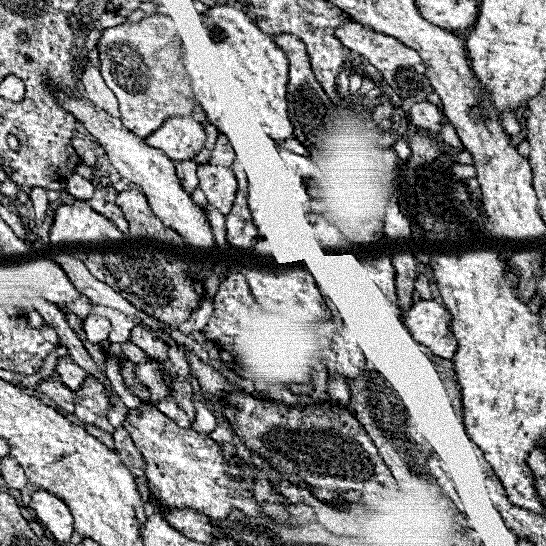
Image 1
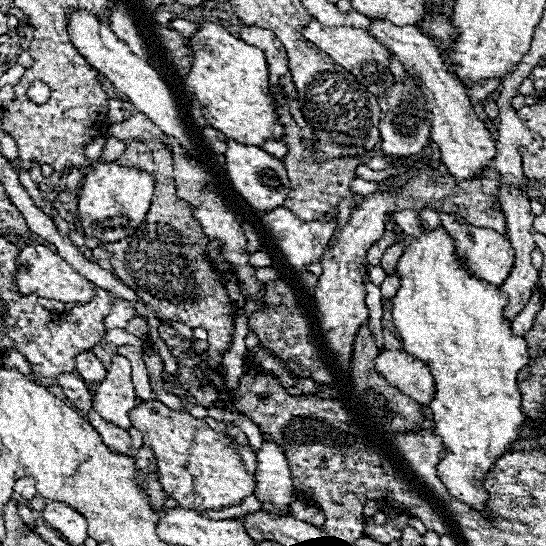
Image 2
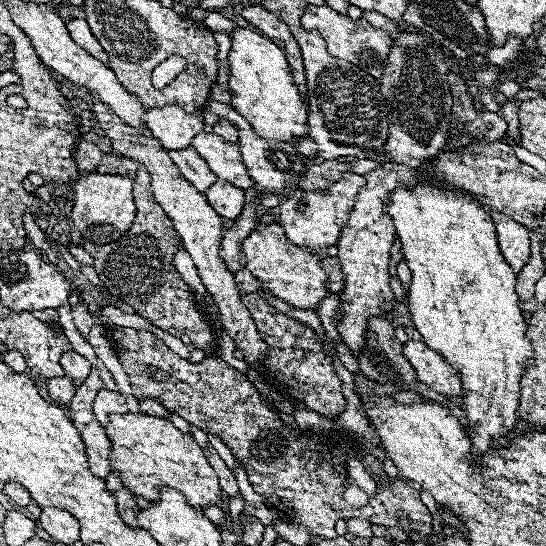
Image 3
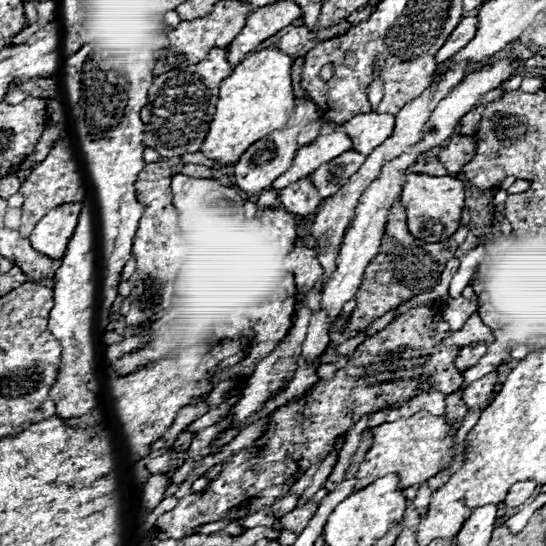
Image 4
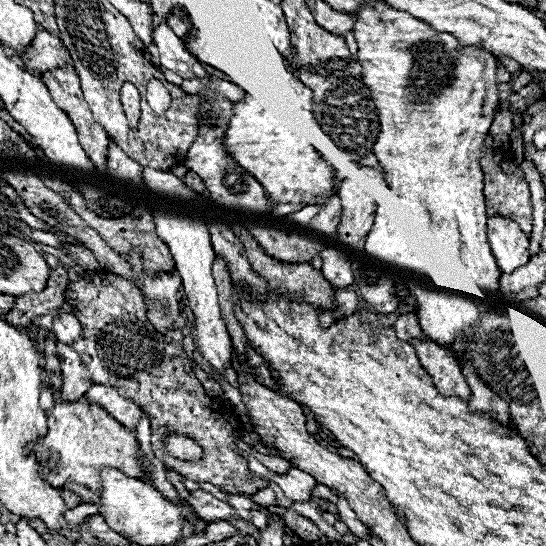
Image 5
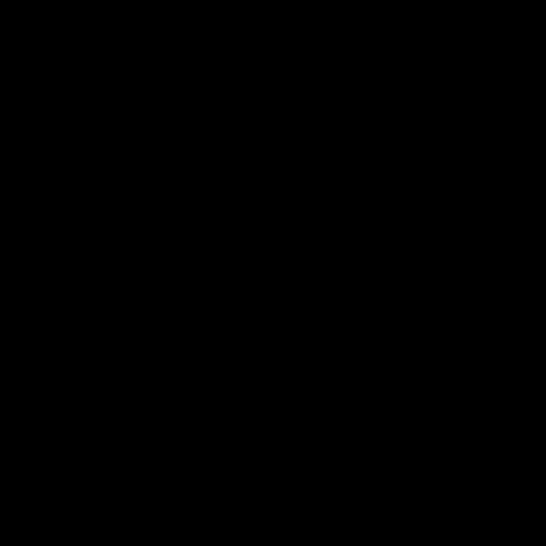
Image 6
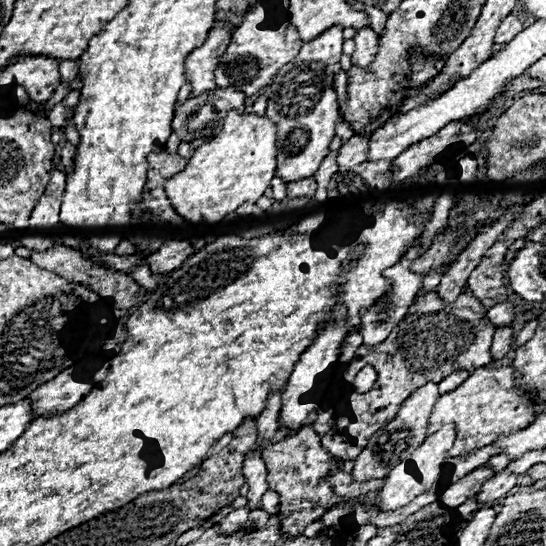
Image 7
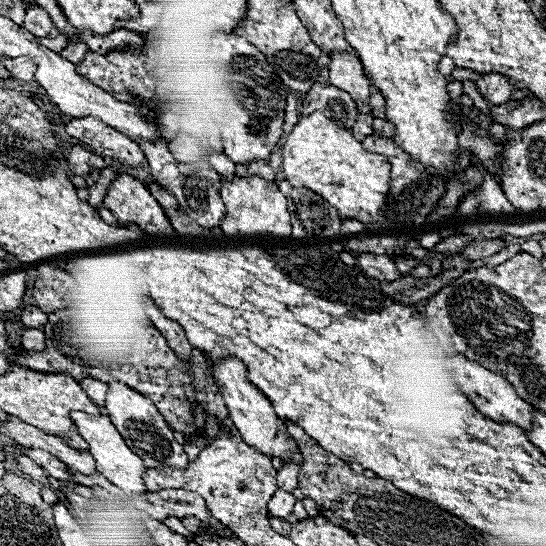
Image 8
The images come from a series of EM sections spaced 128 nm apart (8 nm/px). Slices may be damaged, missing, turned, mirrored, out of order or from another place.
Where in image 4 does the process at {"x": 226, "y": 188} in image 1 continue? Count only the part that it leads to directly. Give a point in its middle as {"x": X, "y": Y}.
{"x": 308, "y": 159}

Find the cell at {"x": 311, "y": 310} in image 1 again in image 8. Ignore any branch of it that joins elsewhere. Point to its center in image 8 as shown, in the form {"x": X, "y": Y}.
{"x": 256, "y": 221}

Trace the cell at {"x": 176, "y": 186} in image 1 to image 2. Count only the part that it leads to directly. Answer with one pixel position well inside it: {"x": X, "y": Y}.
{"x": 94, "y": 39}

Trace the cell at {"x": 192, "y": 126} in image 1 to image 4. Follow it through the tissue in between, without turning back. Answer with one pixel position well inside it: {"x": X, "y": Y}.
{"x": 368, "y": 130}

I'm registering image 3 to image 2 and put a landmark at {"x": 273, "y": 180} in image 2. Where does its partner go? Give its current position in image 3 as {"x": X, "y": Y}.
{"x": 292, "y": 167}

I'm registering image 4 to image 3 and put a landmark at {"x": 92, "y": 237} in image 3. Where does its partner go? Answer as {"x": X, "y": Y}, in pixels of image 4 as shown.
{"x": 448, "y": 238}

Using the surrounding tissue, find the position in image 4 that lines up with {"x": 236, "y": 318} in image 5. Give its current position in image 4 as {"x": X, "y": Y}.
{"x": 289, "y": 324}

